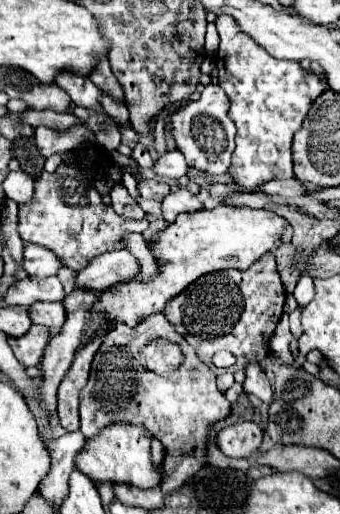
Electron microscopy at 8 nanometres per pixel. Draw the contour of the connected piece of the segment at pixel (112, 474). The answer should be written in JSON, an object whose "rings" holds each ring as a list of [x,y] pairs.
{"rings":[[[115,422],[105,426],[101,434],[95,434],[93,438],[85,440],[85,450],[77,456],[75,466],[89,476],[91,480],[97,482],[123,482],[123,484],[133,484],[139,488],[153,488],[161,482],[161,476],[155,472],[155,466],[151,462],[151,434],[143,426],[133,426],[125,422]]]}

